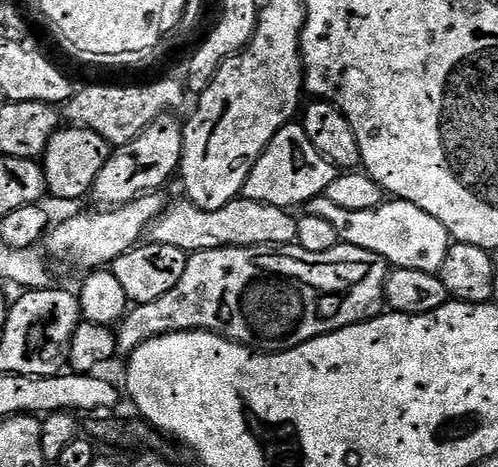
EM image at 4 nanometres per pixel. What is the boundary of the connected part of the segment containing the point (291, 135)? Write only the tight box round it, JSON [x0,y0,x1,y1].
[242,124,337,207]

